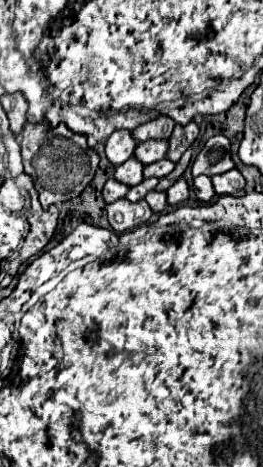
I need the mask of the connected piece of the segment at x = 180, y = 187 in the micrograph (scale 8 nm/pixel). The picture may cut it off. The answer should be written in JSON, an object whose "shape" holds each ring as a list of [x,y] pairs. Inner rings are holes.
{"shape":[[[180,177],[170,189],[168,189],[168,203],[170,205],[180,205],[180,203],[184,203],[186,199],[188,199],[188,183],[186,183],[186,179],[184,177]]]}

